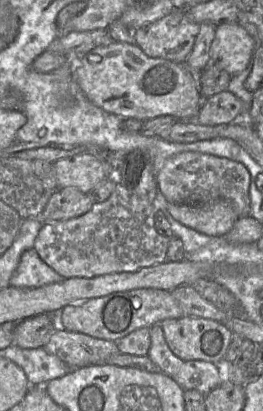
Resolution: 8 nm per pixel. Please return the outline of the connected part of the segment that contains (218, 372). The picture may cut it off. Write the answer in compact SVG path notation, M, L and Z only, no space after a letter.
M160 324L150 328L149 358L184 391L197 390L207 395L223 383L224 368L202 360L186 361L176 356L166 343Z

